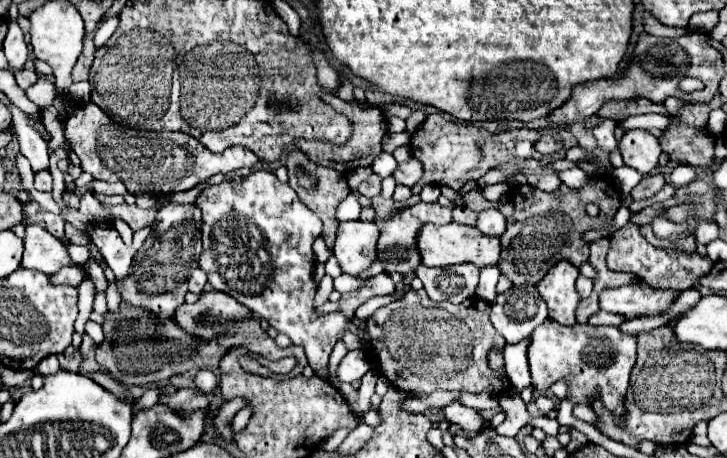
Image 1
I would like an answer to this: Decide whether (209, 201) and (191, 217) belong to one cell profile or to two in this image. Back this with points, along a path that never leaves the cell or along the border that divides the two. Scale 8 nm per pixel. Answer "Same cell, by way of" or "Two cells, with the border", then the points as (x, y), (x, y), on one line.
Two cells, with the border (195, 203), (201, 208), (203, 214), (201, 227), (201, 239), (203, 242), (203, 248), (199, 257), (199, 267)

